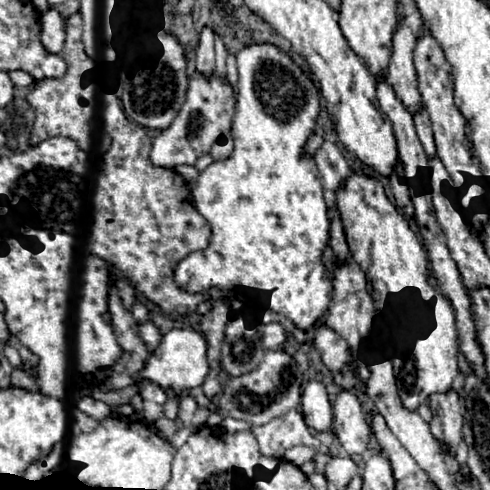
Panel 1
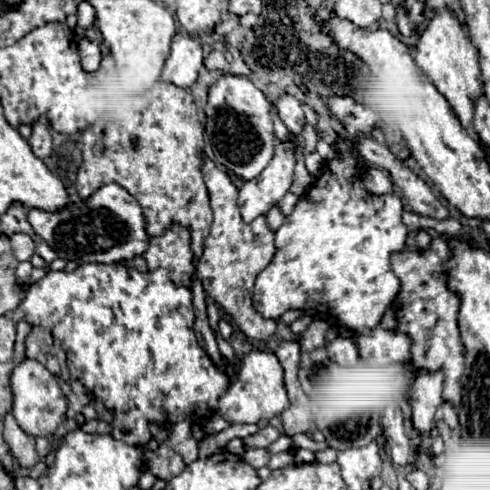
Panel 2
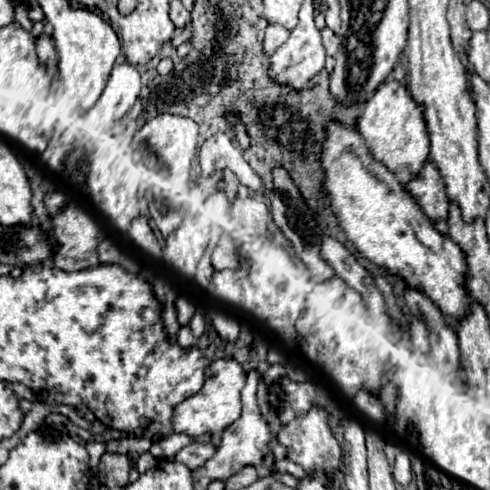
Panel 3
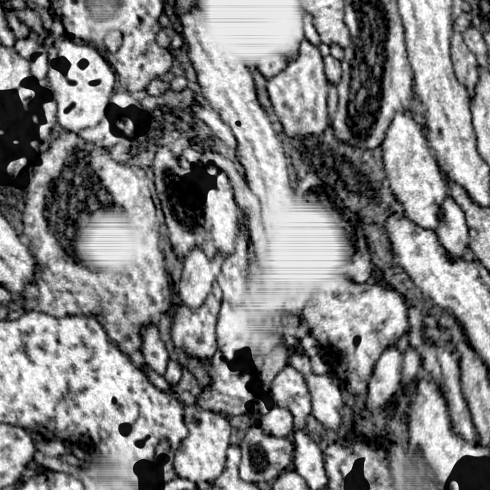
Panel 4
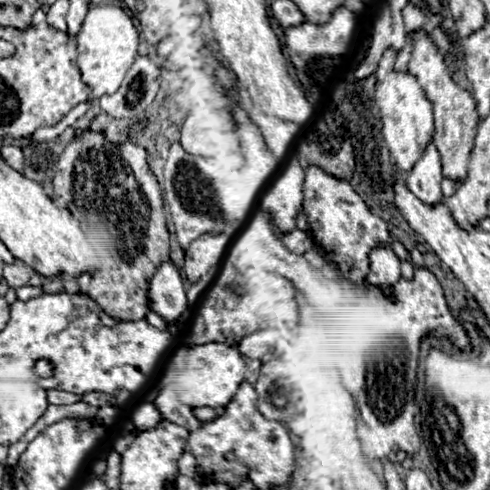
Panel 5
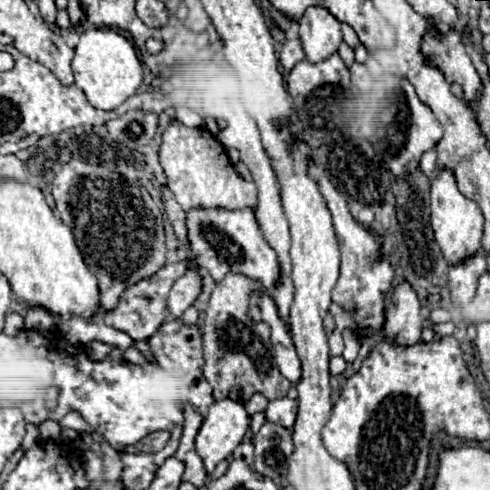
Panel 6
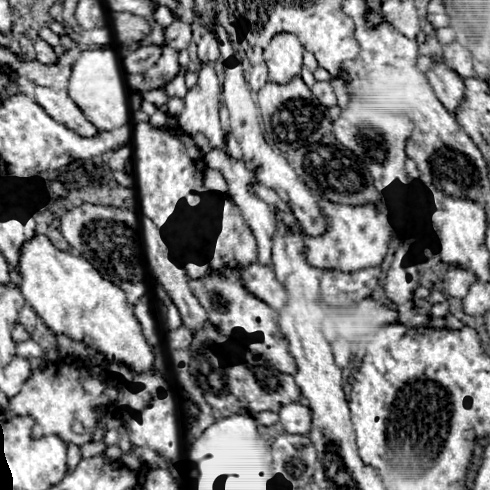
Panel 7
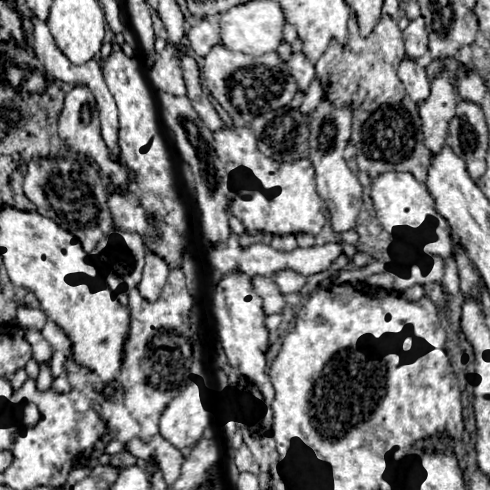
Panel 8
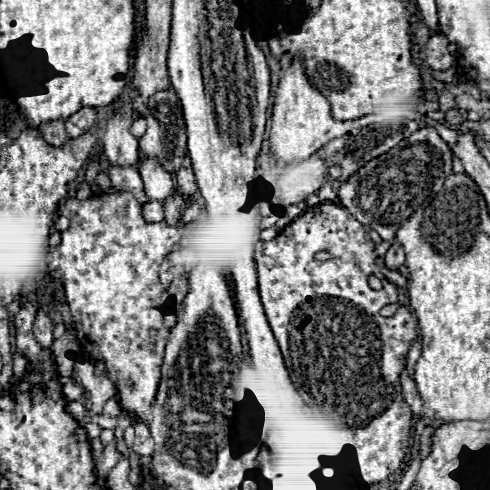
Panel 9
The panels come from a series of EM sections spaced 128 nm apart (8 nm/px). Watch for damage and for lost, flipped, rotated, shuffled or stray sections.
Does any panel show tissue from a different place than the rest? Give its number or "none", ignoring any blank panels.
9

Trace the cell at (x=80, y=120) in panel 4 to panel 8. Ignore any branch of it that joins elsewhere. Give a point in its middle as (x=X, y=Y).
(x=80, y=25)

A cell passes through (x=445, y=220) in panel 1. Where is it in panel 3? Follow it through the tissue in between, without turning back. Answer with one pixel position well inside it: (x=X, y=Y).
(x=486, y=370)

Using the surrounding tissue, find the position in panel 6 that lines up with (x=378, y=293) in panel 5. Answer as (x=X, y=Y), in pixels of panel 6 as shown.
(x=392, y=368)

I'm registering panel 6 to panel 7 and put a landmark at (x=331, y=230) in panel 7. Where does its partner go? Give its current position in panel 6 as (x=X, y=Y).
(x=345, y=231)

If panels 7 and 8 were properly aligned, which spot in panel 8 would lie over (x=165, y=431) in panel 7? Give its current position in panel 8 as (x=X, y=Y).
(x=111, y=387)

